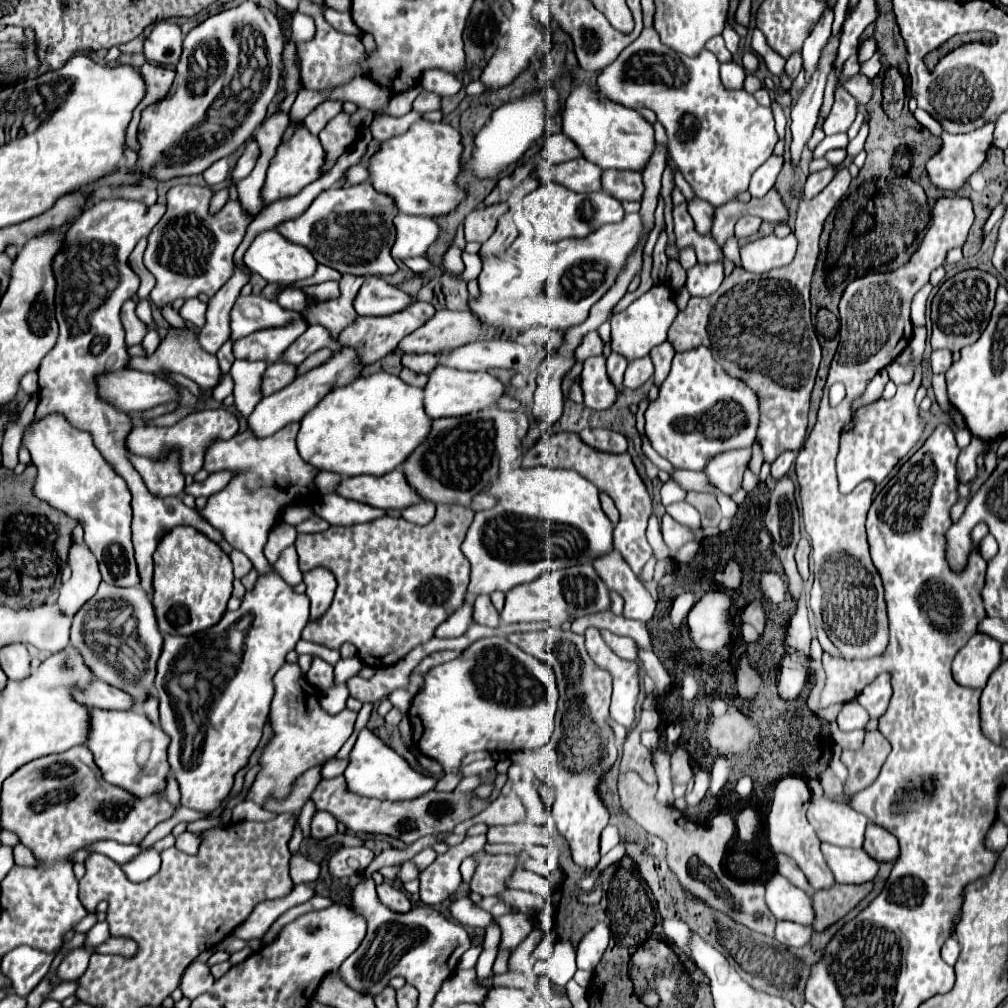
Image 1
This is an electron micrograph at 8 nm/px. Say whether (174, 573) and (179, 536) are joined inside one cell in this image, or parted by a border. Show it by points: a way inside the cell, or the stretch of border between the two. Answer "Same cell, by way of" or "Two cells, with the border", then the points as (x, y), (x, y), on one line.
Same cell, by way of (173, 573), (168, 551)

